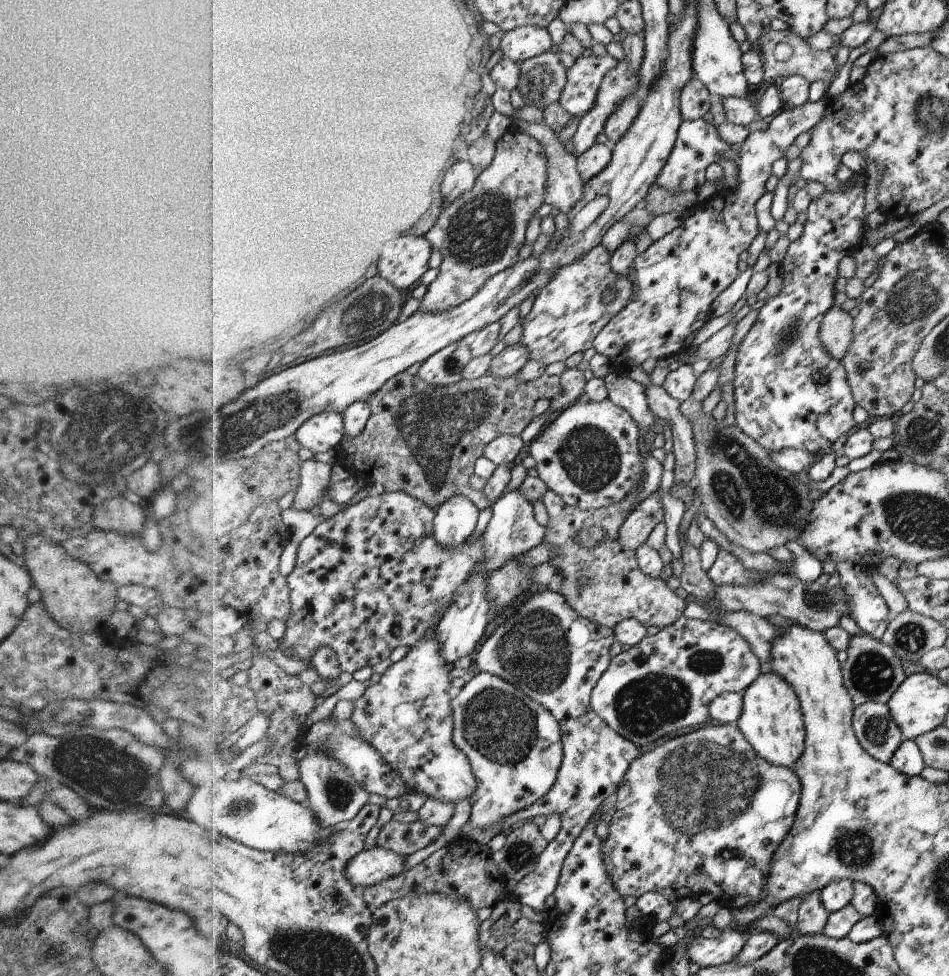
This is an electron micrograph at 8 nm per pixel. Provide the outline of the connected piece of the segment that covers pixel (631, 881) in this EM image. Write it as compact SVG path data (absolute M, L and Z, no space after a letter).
M707 724L666 740L631 763L616 794L609 836L603 842L604 866L624 898L659 892L678 901L687 895L697 898L700 893L708 893L728 909L756 904L764 896L772 856L794 824L802 794L803 782L796 771L771 764L756 754L737 724Z

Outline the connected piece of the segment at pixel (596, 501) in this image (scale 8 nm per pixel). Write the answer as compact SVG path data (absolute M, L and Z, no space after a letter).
M609 398L602 402L576 401L529 443L540 480L570 506L596 510L612 506L645 480L639 450L639 425Z

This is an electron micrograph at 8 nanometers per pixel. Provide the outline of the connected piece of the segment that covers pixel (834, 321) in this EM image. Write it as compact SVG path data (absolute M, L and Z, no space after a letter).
M834 306L823 318L819 336L827 347L828 354L842 363L854 338L853 317L839 306Z

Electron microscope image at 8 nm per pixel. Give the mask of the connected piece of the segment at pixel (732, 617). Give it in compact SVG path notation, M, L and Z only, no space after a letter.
M751 611L728 612L722 620L728 628L736 630L752 648L757 660L765 668L770 662L772 640L778 636L778 627L767 618L762 618Z

